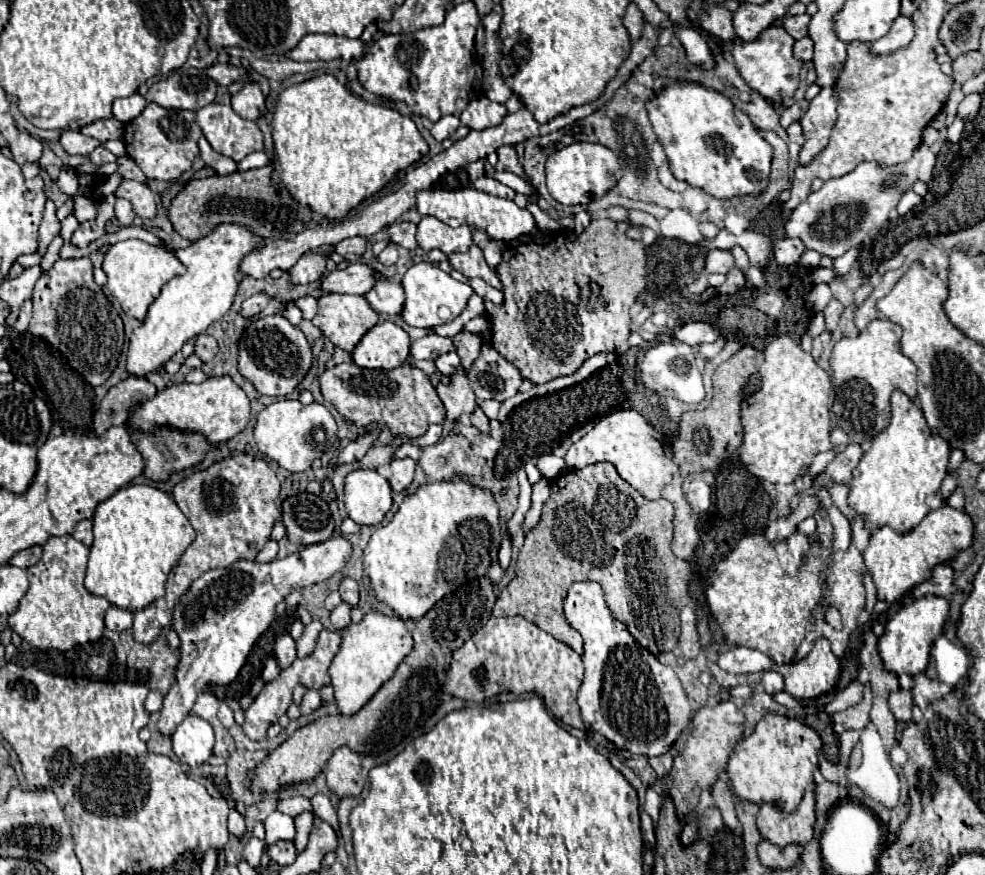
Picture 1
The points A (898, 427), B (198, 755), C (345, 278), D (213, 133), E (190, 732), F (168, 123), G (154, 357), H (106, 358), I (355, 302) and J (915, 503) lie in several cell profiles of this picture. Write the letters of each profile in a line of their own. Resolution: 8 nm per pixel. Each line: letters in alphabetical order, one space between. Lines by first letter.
A J
B E
C
D
F
G
H
I

